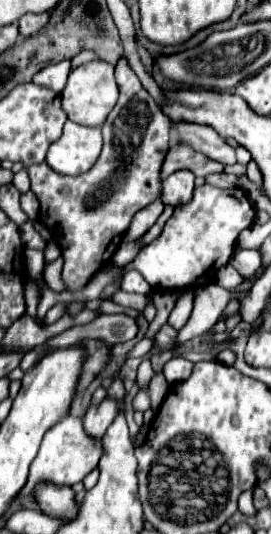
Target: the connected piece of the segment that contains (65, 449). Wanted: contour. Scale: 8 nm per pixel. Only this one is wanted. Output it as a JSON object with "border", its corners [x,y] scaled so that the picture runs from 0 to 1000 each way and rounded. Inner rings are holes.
{"border":[[[251,777],[244,785],[214,788],[199,800],[185,800],[170,807],[148,845],[111,875],[111,897],[103,897],[96,912],[74,919],[74,927],[103,927],[140,901],[192,901],[207,908],[251,908],[251,912],[273,904],[295,904],[332,882],[354,878],[376,848],[384,848],[376,822],[347,826],[347,818],[317,818],[303,785]]]}

